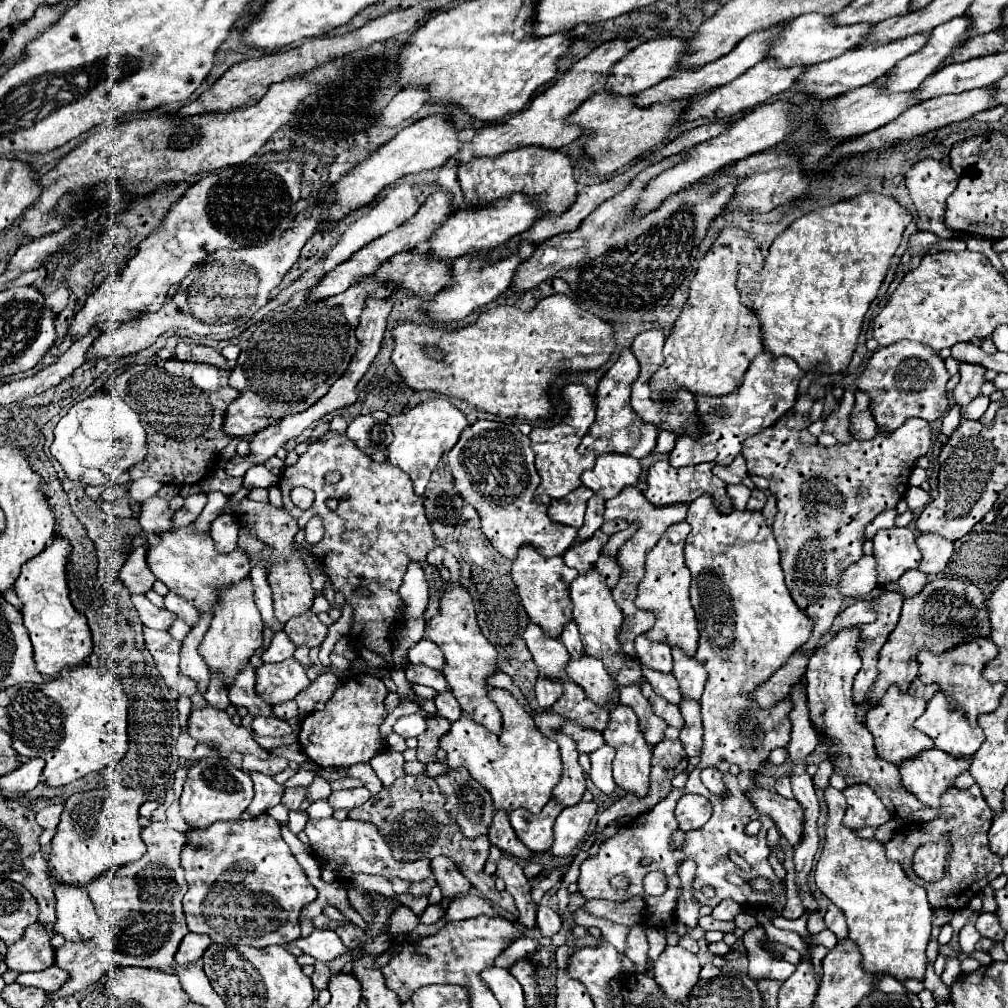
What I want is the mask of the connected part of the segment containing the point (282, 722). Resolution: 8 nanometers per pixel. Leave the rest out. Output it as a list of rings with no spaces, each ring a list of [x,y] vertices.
[[[275,715],[255,717],[251,729],[255,735],[267,735],[267,737],[285,737],[291,733],[291,725],[287,723],[287,719],[279,719]]]

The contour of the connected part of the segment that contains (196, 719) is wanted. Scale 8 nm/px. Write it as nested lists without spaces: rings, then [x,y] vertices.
[[[211,705],[203,709],[191,709],[189,735],[197,741],[213,743],[223,757],[229,757],[233,751],[251,753],[261,759],[267,757],[267,751],[255,743],[249,729],[235,725],[229,719],[227,711],[211,707]]]

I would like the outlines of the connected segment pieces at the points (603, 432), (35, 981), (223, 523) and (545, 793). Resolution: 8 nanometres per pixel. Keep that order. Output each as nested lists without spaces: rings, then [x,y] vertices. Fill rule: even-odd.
[[[623,349],[619,359],[613,363],[613,367],[599,379],[597,385],[597,417],[589,429],[589,433],[583,437],[579,449],[585,453],[589,449],[593,449],[597,455],[601,453],[625,453],[625,455],[633,455],[637,459],[649,455],[655,445],[657,445],[657,429],[649,427],[649,423],[641,423],[641,419],[637,419],[635,409],[631,407],[631,383],[639,377],[639,363],[635,359],[635,355],[631,353],[631,349]]]
[[[55,965],[39,971],[39,973],[21,973],[21,975],[15,979],[15,983],[19,983],[19,985],[39,987],[39,989],[43,989],[43,991],[47,991],[47,993],[59,989],[65,981],[67,981],[67,973],[61,971],[61,969],[55,967]]]
[[[223,513],[211,523],[211,535],[217,551],[233,551],[237,547],[237,533],[239,533],[239,523],[233,515]]]
[[[489,687],[487,693],[503,715],[501,733],[495,735],[469,719],[469,715],[461,713],[461,719],[457,719],[449,733],[443,735],[439,747],[447,751],[449,767],[467,767],[471,777],[489,791],[495,809],[513,811],[525,807],[531,813],[539,813],[551,799],[551,791],[561,777],[559,747],[555,741],[541,735],[533,723],[533,717],[509,691]]]

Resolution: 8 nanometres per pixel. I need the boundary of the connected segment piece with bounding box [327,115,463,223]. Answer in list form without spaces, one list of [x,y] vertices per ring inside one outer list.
[[[431,115],[421,121],[411,123],[409,127],[399,131],[391,141],[381,145],[367,161],[353,167],[345,175],[345,179],[339,179],[339,183],[333,185],[333,191],[337,193],[337,201],[331,205],[327,219],[333,223],[345,217],[349,211],[371,203],[387,185],[395,183],[399,177],[407,173],[419,173],[425,169],[435,169],[435,167],[445,165],[445,161],[453,157],[455,153],[459,153],[463,147],[463,141],[459,135],[461,133],[455,129],[455,123],[451,121],[451,117]]]

